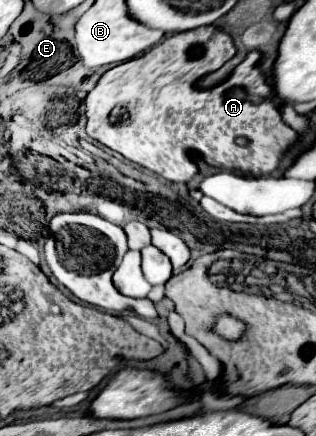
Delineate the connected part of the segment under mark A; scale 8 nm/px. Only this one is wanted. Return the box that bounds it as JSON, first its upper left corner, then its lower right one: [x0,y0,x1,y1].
[84,25,298,183]

